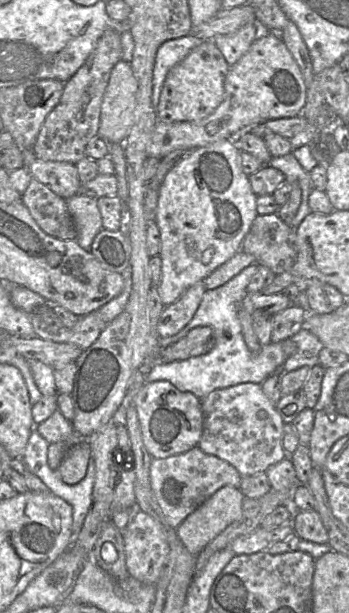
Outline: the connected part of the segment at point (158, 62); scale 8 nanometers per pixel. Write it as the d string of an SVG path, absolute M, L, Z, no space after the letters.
M187 35L163 42L156 51L152 72L151 103L156 110L160 92L168 71L205 40Z

